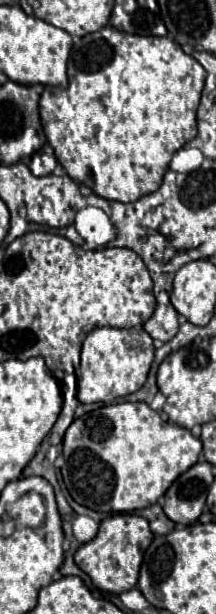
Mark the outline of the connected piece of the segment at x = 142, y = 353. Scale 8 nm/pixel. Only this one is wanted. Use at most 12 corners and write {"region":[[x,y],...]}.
{"region":[[93,329],[76,370],[81,403],[113,403],[147,381],[153,339]]}

